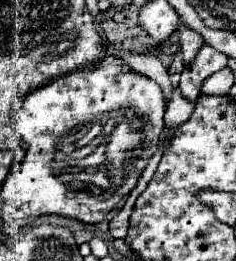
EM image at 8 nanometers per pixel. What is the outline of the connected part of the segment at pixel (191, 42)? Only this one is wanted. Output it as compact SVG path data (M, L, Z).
M183 22L177 28L177 34L181 36L181 58L183 58L183 66L191 64L197 56L197 52L203 48L203 38L193 32L191 28L187 28Z

